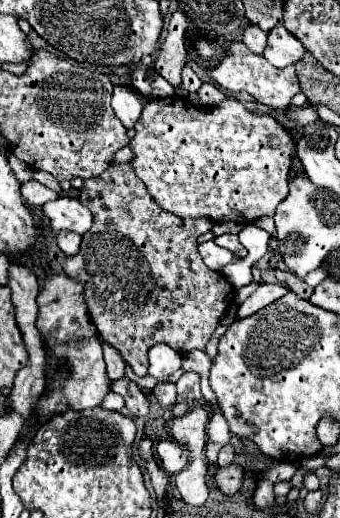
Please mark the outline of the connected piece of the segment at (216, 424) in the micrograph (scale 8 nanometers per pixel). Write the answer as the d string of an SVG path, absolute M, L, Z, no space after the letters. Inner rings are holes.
M204 402L204 406L208 408L210 412L210 422L208 422L208 438L214 440L214 442L220 442L222 446L228 444L228 436L230 436L230 430L228 430L228 422L224 418L224 414L220 412L220 408L212 406L210 402Z

